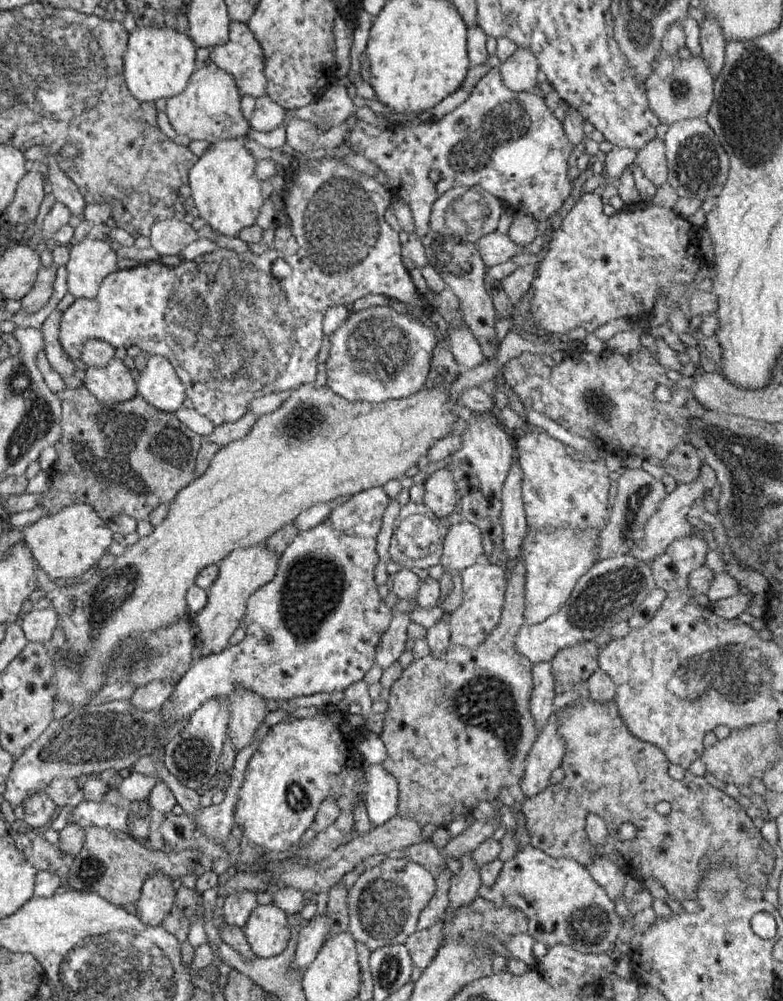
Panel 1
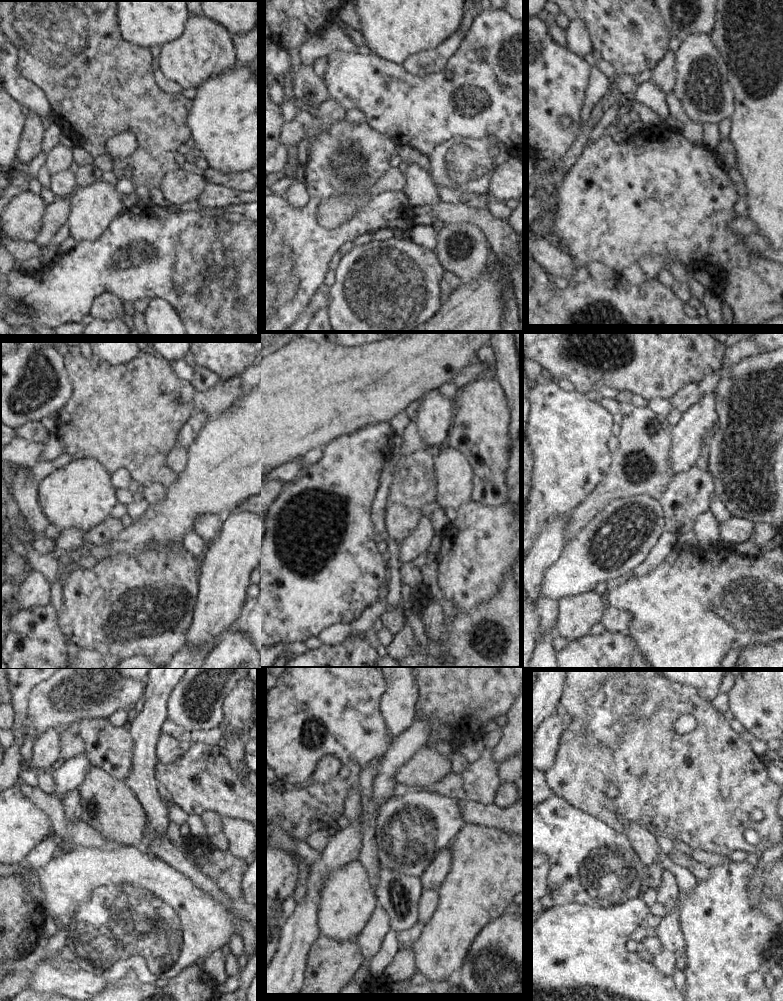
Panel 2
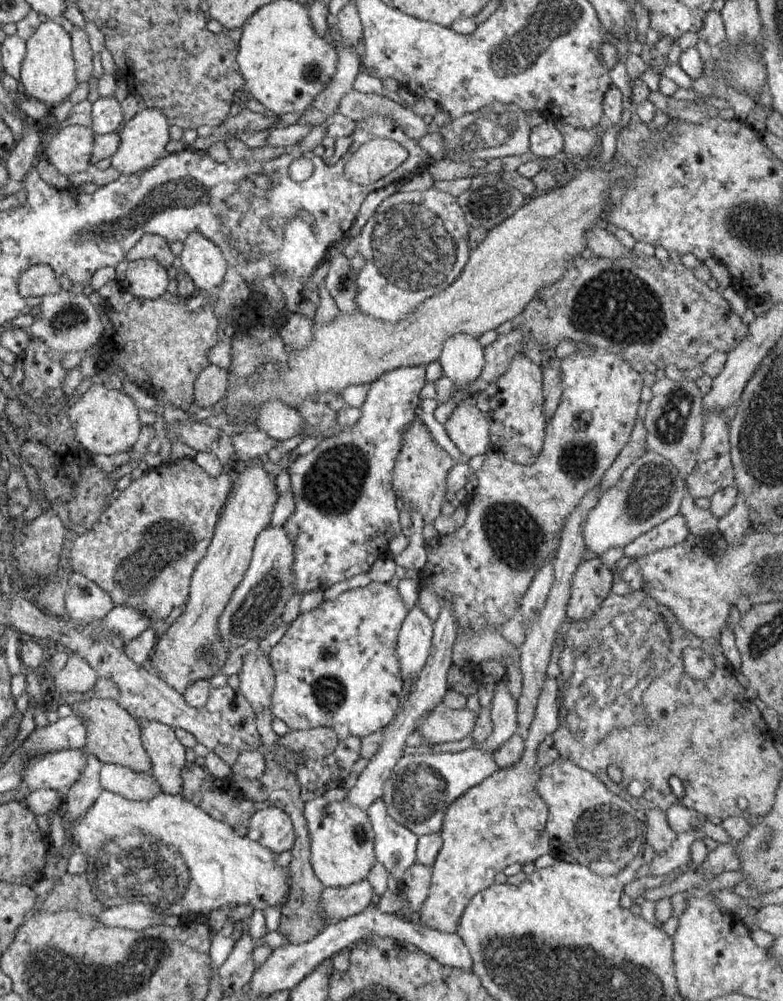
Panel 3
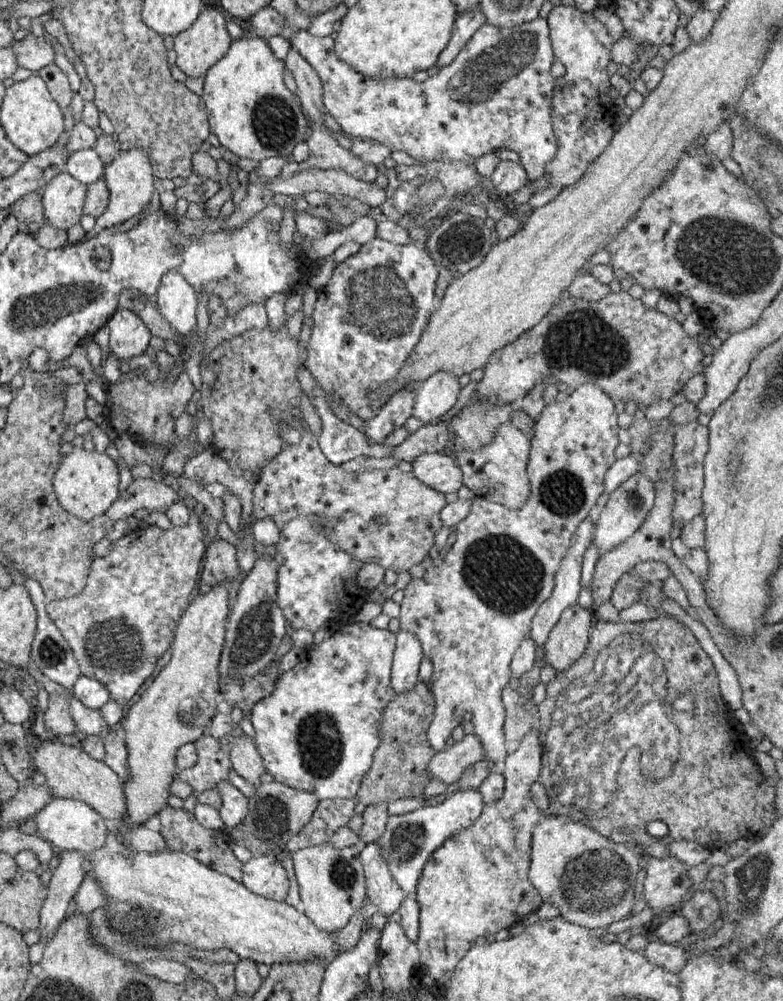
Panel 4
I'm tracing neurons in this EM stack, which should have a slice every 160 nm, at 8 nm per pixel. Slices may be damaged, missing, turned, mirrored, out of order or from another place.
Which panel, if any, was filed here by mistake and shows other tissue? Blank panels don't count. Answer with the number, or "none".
none

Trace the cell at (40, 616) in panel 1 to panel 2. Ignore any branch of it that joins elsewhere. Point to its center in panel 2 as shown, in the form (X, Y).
(33, 592)

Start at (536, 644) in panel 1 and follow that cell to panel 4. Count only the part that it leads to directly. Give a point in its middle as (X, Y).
(622, 515)

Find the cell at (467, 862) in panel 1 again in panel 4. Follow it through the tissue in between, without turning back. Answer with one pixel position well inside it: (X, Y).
(476, 607)

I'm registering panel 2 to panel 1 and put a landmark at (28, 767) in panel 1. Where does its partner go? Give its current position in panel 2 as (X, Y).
(28, 718)

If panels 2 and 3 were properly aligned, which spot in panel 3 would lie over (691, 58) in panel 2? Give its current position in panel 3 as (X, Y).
(728, 35)

